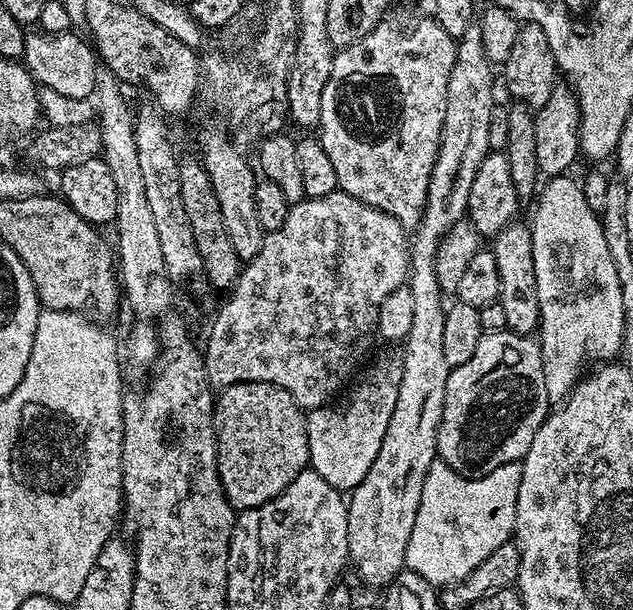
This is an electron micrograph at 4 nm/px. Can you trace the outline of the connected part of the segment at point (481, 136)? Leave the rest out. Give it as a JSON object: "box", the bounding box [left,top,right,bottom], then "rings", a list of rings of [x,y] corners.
{"box":[347,26,497,589],"rings":[[[472,26],[469,30],[465,30],[463,36],[458,37],[455,46],[455,61],[453,62],[453,70],[449,74],[449,82],[447,83],[447,101],[445,102],[445,122],[441,126],[441,142],[437,150],[437,158],[433,166],[433,174],[429,178],[429,190],[427,191],[427,201],[425,202],[425,210],[418,228],[414,229],[413,239],[409,244],[409,287],[413,294],[413,322],[409,325],[409,334],[407,339],[402,341],[401,359],[403,361],[403,373],[401,374],[401,386],[397,390],[397,406],[393,406],[393,418],[389,418],[389,427],[385,430],[385,438],[381,438],[381,451],[377,453],[373,466],[369,466],[369,474],[365,474],[365,478],[361,478],[361,482],[356,488],[352,488],[347,500],[347,525],[349,526],[349,557],[350,567],[355,567],[355,572],[368,584],[371,588],[386,589],[391,583],[391,579],[404,571],[407,562],[407,547],[409,546],[409,538],[413,534],[413,522],[417,522],[417,510],[421,506],[421,490],[425,486],[425,478],[429,474],[429,466],[437,459],[437,430],[441,426],[441,414],[445,406],[445,382],[451,373],[451,367],[445,362],[444,349],[444,331],[445,331],[445,294],[441,290],[441,286],[437,282],[437,274],[435,273],[435,263],[437,262],[437,250],[441,246],[441,242],[449,230],[457,221],[464,219],[465,213],[468,211],[467,203],[469,202],[470,191],[473,187],[473,180],[477,175],[478,167],[481,166],[482,160],[491,152],[489,146],[489,118],[491,112],[497,106],[495,100],[495,80],[497,84],[497,76],[493,73],[493,65],[491,59],[485,54],[485,42],[481,38],[481,30],[477,26]]]}

